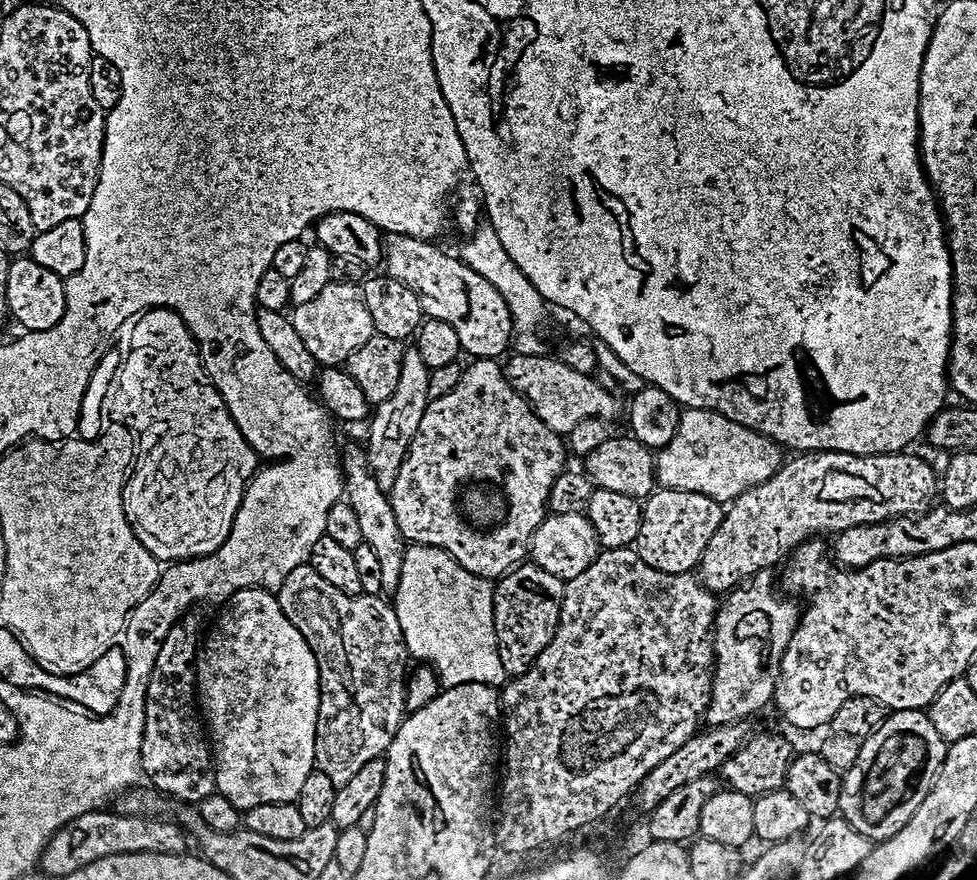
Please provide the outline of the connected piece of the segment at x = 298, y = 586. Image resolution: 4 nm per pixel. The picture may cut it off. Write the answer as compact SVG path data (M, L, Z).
M308 562L299 564L297 568L290 570L290 574L286 574L282 586L276 592L276 601L282 606L282 614L286 614L286 618L290 618L290 622L294 622L294 626L298 626L302 638L306 638L306 642L318 662L320 678L334 678L334 672L336 672L338 674L336 680L340 680L342 688L356 688L356 692L358 692L358 694L346 694L344 700L354 700L354 708L360 708L360 702L364 702L364 708L362 708L364 712L366 712L366 696L374 696L374 694L366 694L364 688L368 688L368 686L362 686L362 684L372 682L374 686L370 686L370 688L380 690L376 696L378 696L378 702L382 702L382 704L378 704L378 720L374 720L374 724L372 724L374 734L368 732L370 726L364 728L366 730L366 746L350 762L344 762L338 766L332 764L332 752L330 752L332 748L328 748L330 738L326 738L324 732L316 732L315 767L322 774L326 774L326 778L330 778L330 782L334 782L338 786L350 782L350 778L354 778L354 774L365 771L369 764L379 761L387 753L390 742L395 738L397 730L400 729L400 721L406 716L406 669L409 667L410 657L396 609L389 601L387 604L384 600L387 599L383 595L347 596L342 594L342 590L338 590L338 586L330 586L330 582L326 582L326 578L322 578L322 574L318 574L318 570L314 570L311 563Z

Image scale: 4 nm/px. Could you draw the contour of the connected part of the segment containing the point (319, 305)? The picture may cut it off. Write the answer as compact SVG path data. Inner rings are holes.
M347 282L336 283L328 283L322 291L314 294L314 298L310 298L310 302L297 304L290 312L294 329L298 330L298 338L302 338L302 346L306 346L309 357L313 361L317 360L320 366L343 365L350 354L358 350L358 346L365 344L374 335L363 287Z

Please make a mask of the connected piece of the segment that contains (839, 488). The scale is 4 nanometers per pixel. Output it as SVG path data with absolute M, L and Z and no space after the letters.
M908 450L882 456L806 452L793 457L792 461L782 463L768 480L748 488L727 505L722 522L718 530L714 530L710 542L706 542L706 550L698 565L698 579L709 592L727 594L758 570L775 569L785 557L796 551L798 545L824 534L820 532L835 534L850 530L850 526L877 524L883 520L894 520L897 516L914 516L927 512L938 496L938 473L920 456Z

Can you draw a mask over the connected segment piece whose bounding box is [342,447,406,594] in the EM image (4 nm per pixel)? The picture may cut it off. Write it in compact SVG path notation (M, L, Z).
M363 447L343 449L342 479L343 495L348 504L354 506L354 514L358 514L358 523L362 530L364 544L374 550L382 569L382 593L394 594L398 590L398 582L402 578L402 566L406 563L406 541L398 530L398 518L394 518L394 510L389 493L372 477L372 467L368 465L368 454Z

